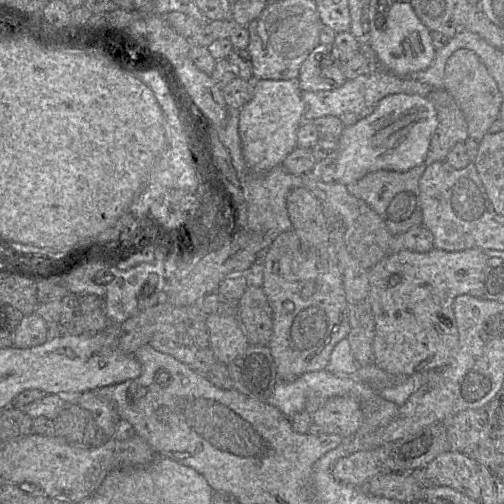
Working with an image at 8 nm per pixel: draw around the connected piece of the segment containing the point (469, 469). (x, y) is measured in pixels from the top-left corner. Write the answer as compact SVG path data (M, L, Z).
M447 451L438 455L426 467L437 486L450 487L473 500L481 498L480 468L466 454Z

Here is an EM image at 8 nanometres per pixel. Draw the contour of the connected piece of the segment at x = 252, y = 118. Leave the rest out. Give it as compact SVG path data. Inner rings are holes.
M298 79L254 80L252 97L240 109L238 132L246 164L258 173L266 173L282 164L296 147L297 131L306 110Z

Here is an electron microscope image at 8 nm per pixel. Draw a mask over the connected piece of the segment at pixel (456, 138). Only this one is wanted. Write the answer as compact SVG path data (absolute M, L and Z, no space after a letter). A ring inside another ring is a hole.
M433 89L428 98L436 109L438 124L431 136L425 158L426 165L445 160L456 143L464 142L469 137L465 116L446 89Z

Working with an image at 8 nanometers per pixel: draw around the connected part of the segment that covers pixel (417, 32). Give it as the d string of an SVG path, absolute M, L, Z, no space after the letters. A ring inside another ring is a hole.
M410 2L391 3L385 25L371 31L369 44L375 51L383 68L398 77L426 69L432 62L435 48L430 30L417 17Z

